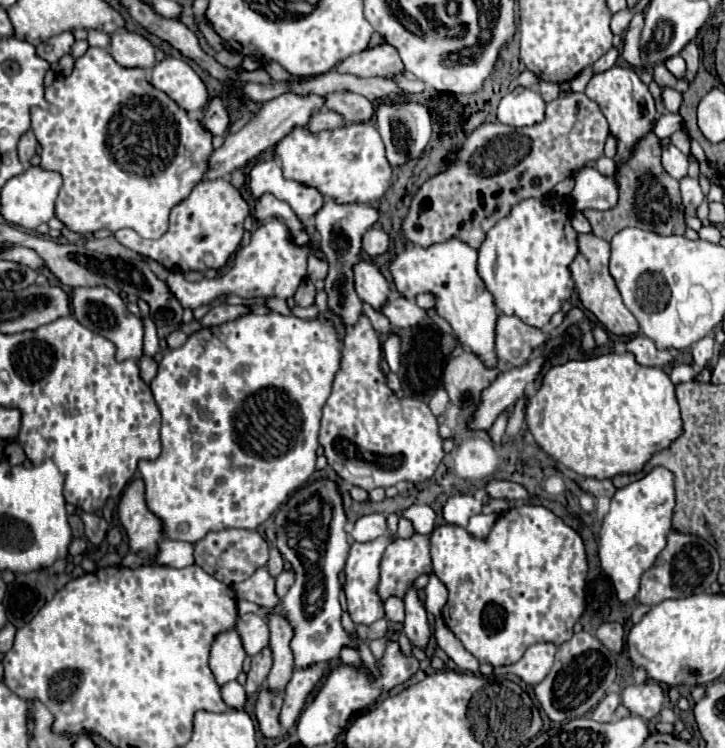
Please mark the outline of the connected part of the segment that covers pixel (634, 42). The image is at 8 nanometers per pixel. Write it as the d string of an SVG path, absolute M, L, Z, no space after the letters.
M637 12L625 32L625 40L623 40L623 50L621 56L633 66L633 68L641 68L641 52L639 52L639 36L643 30L643 14Z

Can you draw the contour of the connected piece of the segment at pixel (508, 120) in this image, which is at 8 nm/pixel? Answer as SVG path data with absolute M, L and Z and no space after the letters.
M515 88L501 100L497 108L499 122L507 126L531 126L543 120L543 116L545 100L539 92L527 88Z

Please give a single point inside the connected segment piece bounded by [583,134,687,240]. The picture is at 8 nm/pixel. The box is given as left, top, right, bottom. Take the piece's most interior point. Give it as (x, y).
(648, 199)

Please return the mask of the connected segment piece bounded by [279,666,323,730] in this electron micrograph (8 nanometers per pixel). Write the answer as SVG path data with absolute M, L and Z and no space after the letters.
M311 666L305 670L295 670L291 680L287 682L287 688L283 692L285 704L279 714L279 722L283 730L291 730L305 706L307 694L313 690L317 680L323 678L323 670L319 666Z

